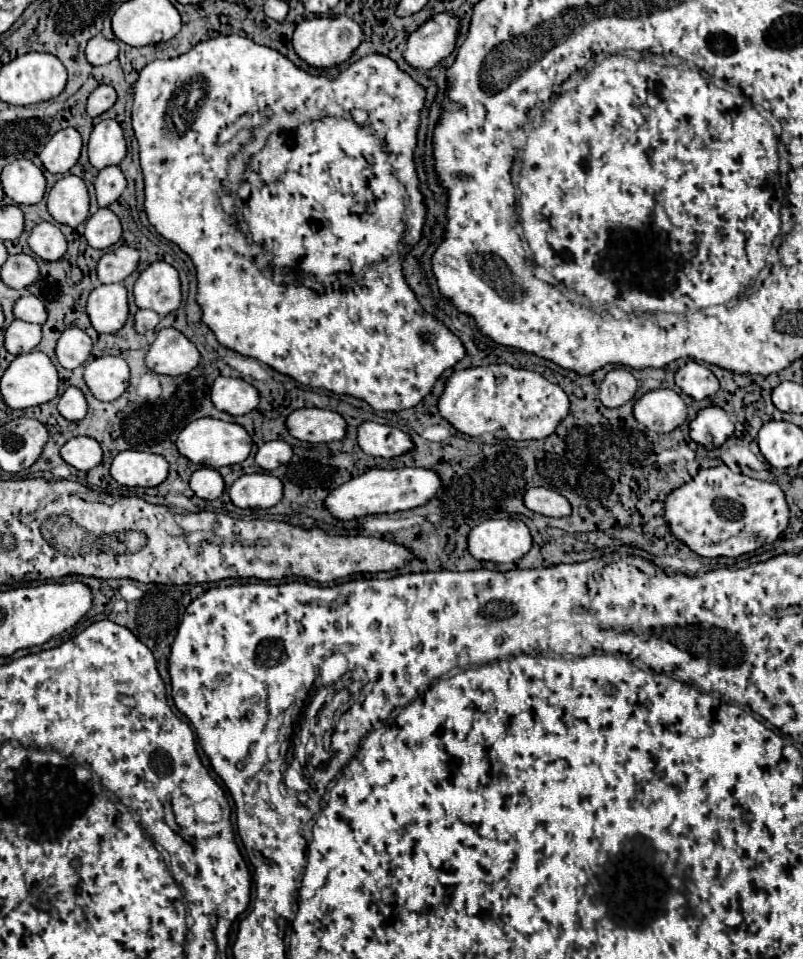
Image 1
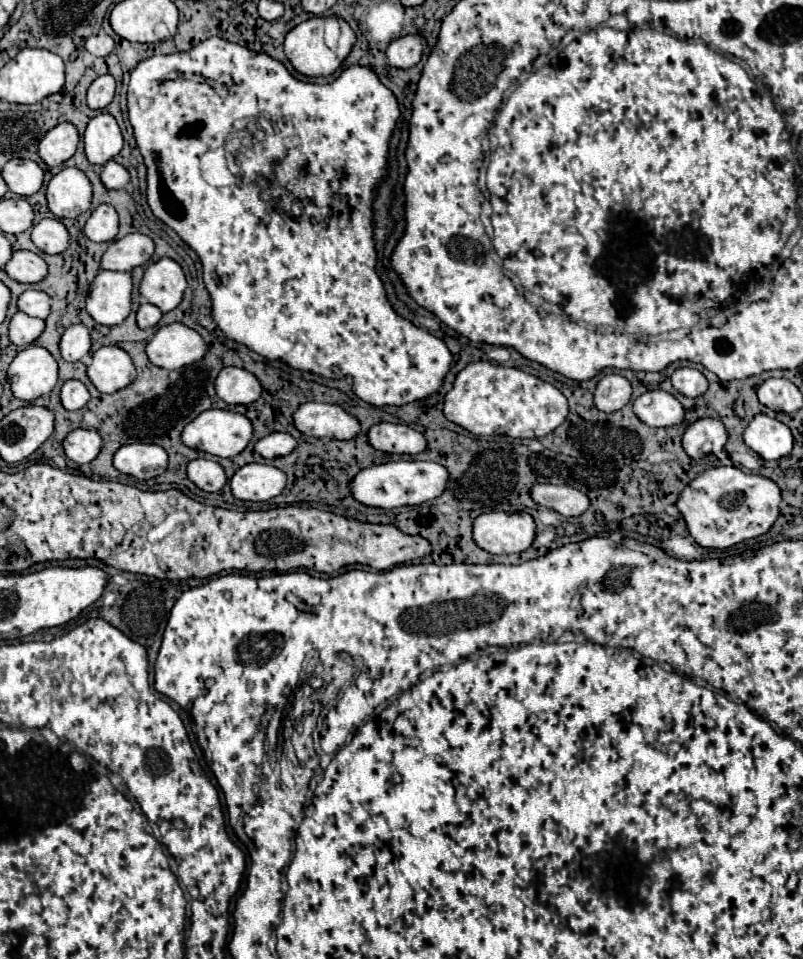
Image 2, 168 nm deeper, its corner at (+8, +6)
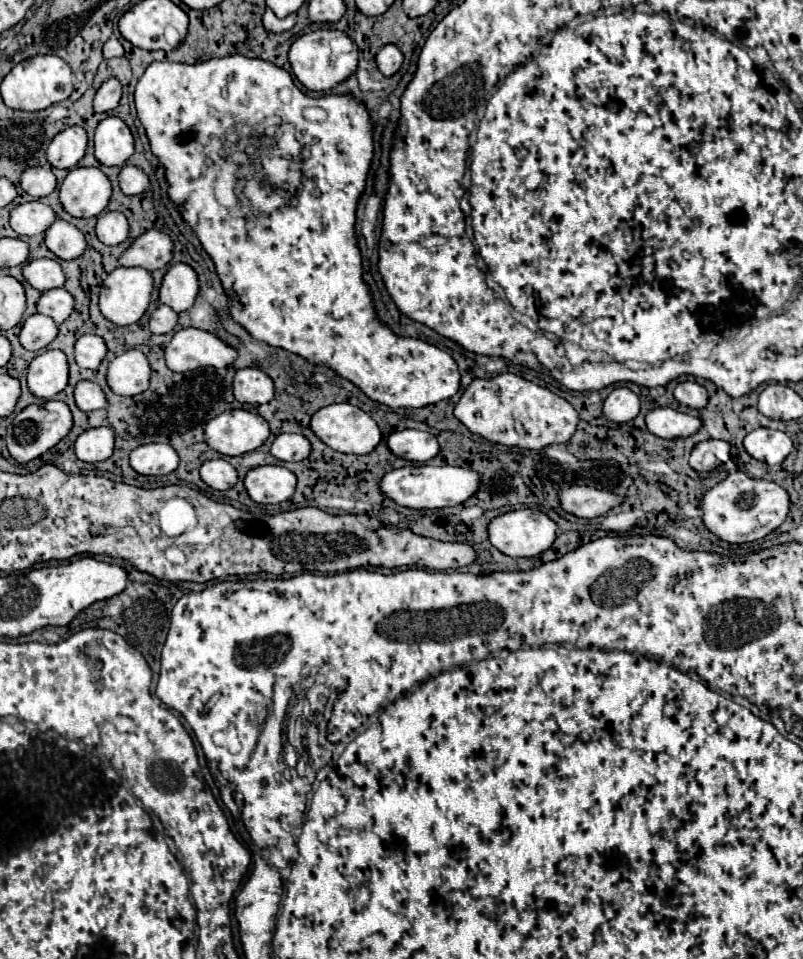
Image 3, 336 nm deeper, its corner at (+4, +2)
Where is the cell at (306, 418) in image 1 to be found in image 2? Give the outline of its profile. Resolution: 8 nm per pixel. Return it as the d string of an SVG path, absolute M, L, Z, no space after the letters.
M306 402L294 412L294 426L314 438L350 440L360 432L360 424L354 416L344 412L336 404Z

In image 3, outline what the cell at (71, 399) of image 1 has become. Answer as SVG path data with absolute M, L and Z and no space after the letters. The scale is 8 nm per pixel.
M80 380L76 384L74 400L76 400L78 408L84 410L84 412L100 410L100 408L106 408L108 406L108 400L106 400L104 390L96 382L90 382L90 380Z

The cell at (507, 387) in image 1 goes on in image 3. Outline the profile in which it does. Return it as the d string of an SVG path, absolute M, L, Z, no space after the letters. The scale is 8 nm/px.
M500 374L488 380L474 380L454 408L454 416L472 432L490 442L542 450L572 438L578 426L578 412L570 402L548 388L536 386L516 374Z

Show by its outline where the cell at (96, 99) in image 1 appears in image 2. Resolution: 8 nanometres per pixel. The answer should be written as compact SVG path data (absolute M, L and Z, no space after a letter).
M112 76L96 78L88 88L88 106L92 110L106 108L114 98L114 88L116 88L116 84L114 84Z

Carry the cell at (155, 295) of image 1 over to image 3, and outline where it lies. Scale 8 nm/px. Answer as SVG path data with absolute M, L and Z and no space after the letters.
M174 264L166 272L160 286L160 302L168 304L174 312L188 310L198 294L198 274L188 264Z

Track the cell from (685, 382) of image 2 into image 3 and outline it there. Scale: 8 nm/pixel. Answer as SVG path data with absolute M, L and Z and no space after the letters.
M686 380L686 382L680 382L676 388L674 388L674 398L688 406L688 408L694 408L694 410L700 410L708 404L708 392L704 386L700 386L698 382L694 380Z

